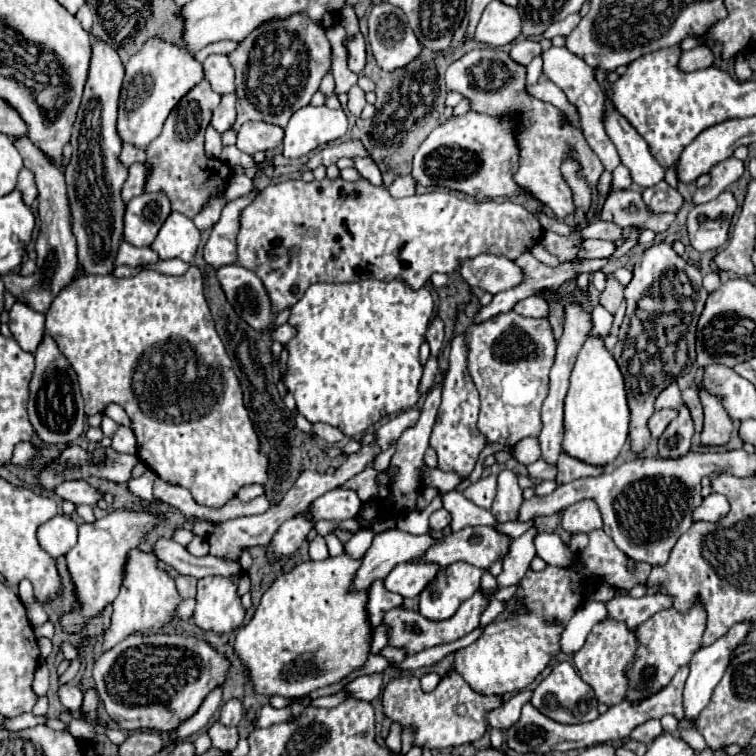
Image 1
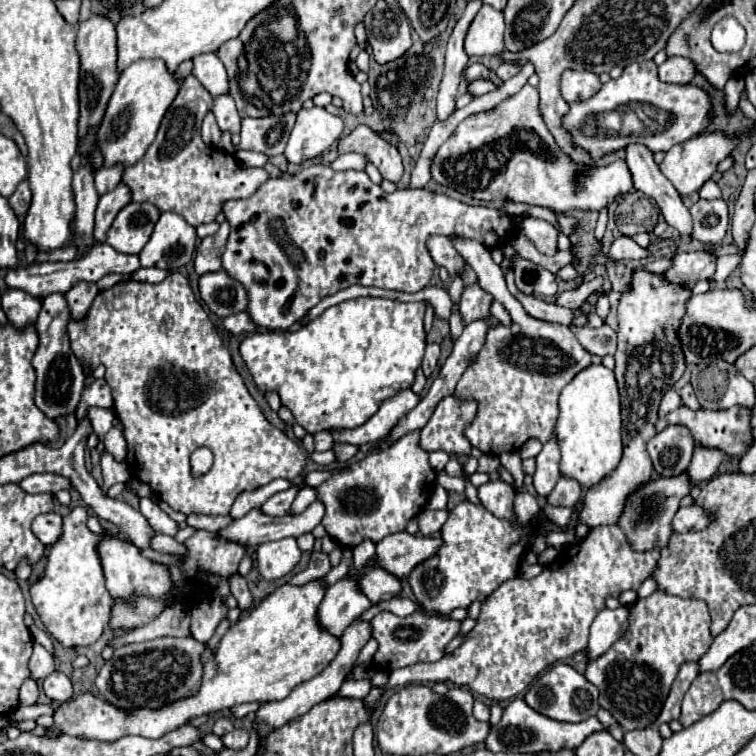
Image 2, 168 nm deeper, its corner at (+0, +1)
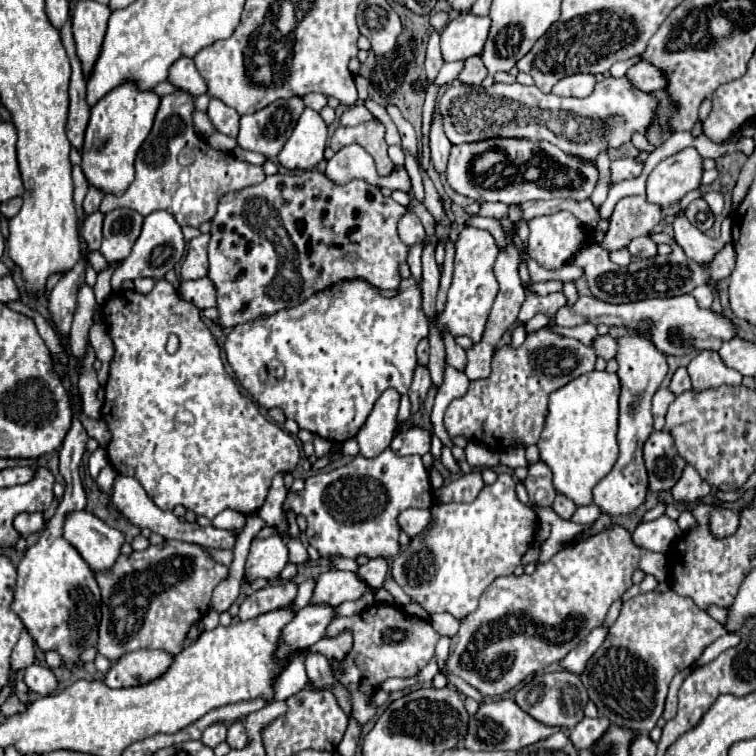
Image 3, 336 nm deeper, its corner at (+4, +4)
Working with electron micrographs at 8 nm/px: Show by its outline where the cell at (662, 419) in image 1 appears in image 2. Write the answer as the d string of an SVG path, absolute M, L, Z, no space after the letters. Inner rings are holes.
M680 405L676 411L668 413L662 419L658 419L656 429L662 431L668 425L684 425L692 433L694 443L698 443L702 447L720 449L728 459L740 459L754 443L750 419L752 419L752 409L748 409L748 407L730 407L726 411L710 411L710 409L694 411L694 409L686 407L686 405Z

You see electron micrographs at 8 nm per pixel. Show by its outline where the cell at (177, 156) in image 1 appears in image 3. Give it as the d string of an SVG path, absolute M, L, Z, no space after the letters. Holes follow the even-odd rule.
M176 90L174 94L162 96L154 128L150 136L144 140L138 156L136 156L136 178L128 186L128 190L122 196L116 194L106 194L100 204L100 212L108 214L110 210L116 208L132 208L140 212L142 216L148 216L150 212L156 210L168 210L174 214L176 222L180 226L200 226L216 214L216 206L222 194L244 190L248 186L260 184L264 180L264 170L262 166L254 166L248 162L236 160L230 152L220 152L214 150L206 144L206 140L198 138L192 126L192 114L196 110L194 106L194 96ZM190 148L194 152L194 162L190 166L180 166L178 164L178 154ZM150 160L152 162L152 178L150 178ZM186 180L186 188L184 188Z

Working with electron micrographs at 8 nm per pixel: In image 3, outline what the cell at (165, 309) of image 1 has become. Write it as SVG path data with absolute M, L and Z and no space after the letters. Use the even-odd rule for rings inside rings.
M158 280L150 294L140 294L136 290L126 290L126 288L112 290L110 296L106 298L106 302L102 304L102 322L108 330L108 336L114 342L114 356L110 360L108 380L104 386L106 388L106 400L102 406L102 420L106 420L106 424L110 426L110 432L112 432L112 442L108 444L106 452L108 452L110 464L116 468L116 472L134 476L144 486L146 494L154 500L154 504L162 510L174 510L174 506L184 506L184 508L192 510L194 514L204 514L208 518L214 518L216 514L220 514L226 508L234 508L242 514L250 514L256 508L260 508L264 504L264 498L268 494L272 478L280 472L292 472L300 460L300 450L298 450L298 446L290 434L282 432L276 424L268 422L258 412L256 404L250 398L240 394L238 384L232 380L232 376L226 372L226 368L222 364L218 342L214 340L208 326L200 318L200 310L194 304L186 302L168 280ZM170 334L176 334L180 338L180 346L178 346L176 354L166 352L166 342L168 342Z

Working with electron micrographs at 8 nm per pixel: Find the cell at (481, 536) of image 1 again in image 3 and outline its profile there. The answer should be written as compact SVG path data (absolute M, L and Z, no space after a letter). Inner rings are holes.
M376 556L376 558L370 558L368 564L358 568L358 576L362 576L362 580L366 580L366 584L370 584L370 588L376 590L384 584L388 570L390 570L388 560L384 556Z

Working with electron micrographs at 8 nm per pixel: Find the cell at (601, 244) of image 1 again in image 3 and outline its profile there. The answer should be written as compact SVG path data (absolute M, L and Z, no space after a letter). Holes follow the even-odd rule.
M640 236L628 244L628 250L630 250L632 258L638 258L638 256L640 258L652 258L656 254L656 244L648 236Z

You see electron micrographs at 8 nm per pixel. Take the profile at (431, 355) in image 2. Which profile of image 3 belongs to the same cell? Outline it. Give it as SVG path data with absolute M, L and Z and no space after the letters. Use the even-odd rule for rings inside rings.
M418 364L416 372L414 372L414 380L412 380L412 386L410 386L410 402L412 402L412 412L416 412L420 408L420 404L424 402L426 398L426 392L430 388L432 380L430 380L430 372L426 366Z

